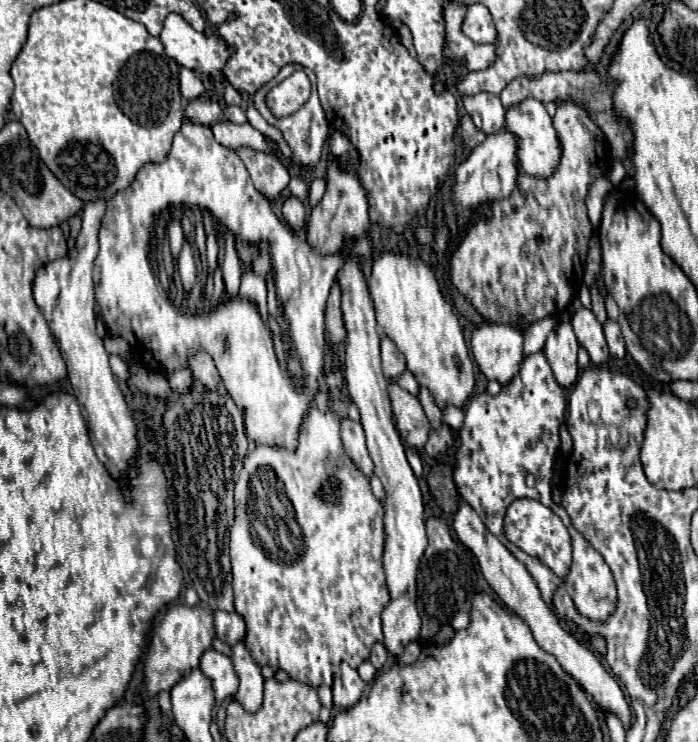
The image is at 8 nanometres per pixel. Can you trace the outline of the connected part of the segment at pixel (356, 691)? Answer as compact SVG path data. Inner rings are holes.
M342 662L340 672L334 676L334 708L336 710L348 710L352 708L364 692L364 680L358 676L354 668L350 668L346 662Z

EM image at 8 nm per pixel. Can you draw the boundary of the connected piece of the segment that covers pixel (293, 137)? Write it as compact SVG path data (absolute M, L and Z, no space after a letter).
M286 64L286 66L284 66L284 68L282 68L270 82L266 82L262 88L258 88L256 94L254 94L254 106L258 108L258 112L264 116L264 120L266 120L268 124L276 126L276 128L282 132L286 144L288 144L290 150L292 150L290 164L292 164L292 166L300 166L300 168L314 168L314 166L318 164L318 160L320 160L320 154L322 154L322 148L324 148L324 144L326 144L326 136L328 136L328 122L326 122L326 116L324 116L322 106L320 106L320 100L318 100L316 76L314 75L314 72L308 68L300 67L310 79L311 94L310 98L308 98L308 102L306 102L296 114L292 114L292 116L288 116L288 118L280 118L280 120L276 120L276 118L272 116L272 112L268 110L266 102L264 102L266 92L268 92L270 88L274 88L276 84L280 84L280 80L284 80L284 78L288 78L292 72L296 72L296 67L299 67L299 65Z

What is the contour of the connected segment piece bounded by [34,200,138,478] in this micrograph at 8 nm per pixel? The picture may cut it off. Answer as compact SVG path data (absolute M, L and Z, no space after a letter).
M104 200L86 202L84 208L84 226L76 240L76 246L62 258L56 258L36 270L34 278L34 296L36 306L44 314L56 344L62 352L62 358L68 366L68 378L72 392L80 402L82 416L86 420L92 446L102 464L114 478L122 478L130 460L138 454L136 438L136 420L130 408L124 402L124 396L114 380L114 374L108 364L108 352L104 342L96 334L96 316L94 316L94 284L92 284L92 264L98 254L98 224L102 220Z

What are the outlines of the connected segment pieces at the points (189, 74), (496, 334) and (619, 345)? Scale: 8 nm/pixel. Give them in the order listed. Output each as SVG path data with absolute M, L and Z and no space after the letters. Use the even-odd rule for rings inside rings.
M180 68L180 92L184 98L194 100L198 96L202 96L204 92L204 84L202 80L188 68Z
M484 322L472 332L470 350L488 380L506 384L518 372L524 358L522 332L510 324Z
M608 320L604 324L604 336L606 336L606 342L608 342L608 348L610 348L610 354L614 358L624 358L626 354L626 348L624 348L624 338L620 334L620 326L614 322L614 320Z

